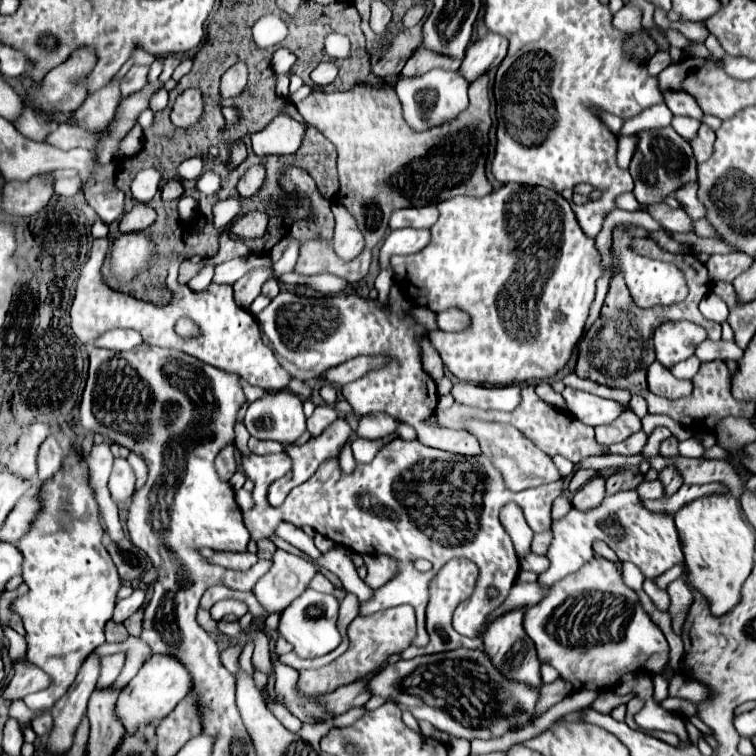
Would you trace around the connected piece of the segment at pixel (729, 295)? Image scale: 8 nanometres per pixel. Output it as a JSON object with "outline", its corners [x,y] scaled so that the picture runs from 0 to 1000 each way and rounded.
{"outline":[[[947,372],[944,377],[942,377],[942,385],[952,393],[952,396],[958,396],[963,403],[974,403],[974,385],[971,385],[971,380],[968,380],[968,374],[960,374],[960,372]]]}

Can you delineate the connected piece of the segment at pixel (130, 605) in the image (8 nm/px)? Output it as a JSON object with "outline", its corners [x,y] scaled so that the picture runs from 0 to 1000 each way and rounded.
{"outline":[[[177,779],[177,784],[169,792],[161,792],[153,798],[148,820],[153,824],[163,824],[164,819],[169,819],[190,798],[190,792],[193,792],[193,784],[188,779]]]}

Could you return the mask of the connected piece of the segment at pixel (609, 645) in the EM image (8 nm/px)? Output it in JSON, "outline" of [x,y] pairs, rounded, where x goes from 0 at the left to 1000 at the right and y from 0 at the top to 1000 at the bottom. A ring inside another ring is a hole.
{"outline":[[[786,737],[762,758],[749,761],[728,776],[728,784],[706,803],[693,808],[693,835],[706,848],[712,872],[738,885],[746,901],[754,901],[762,914],[767,911],[810,911],[825,890],[857,888],[881,890],[884,848],[873,829],[849,806],[844,787],[825,774],[823,761],[812,745],[799,737]]]}

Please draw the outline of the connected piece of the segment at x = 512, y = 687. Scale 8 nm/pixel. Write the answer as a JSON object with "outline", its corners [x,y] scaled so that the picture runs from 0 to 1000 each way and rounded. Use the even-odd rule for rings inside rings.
{"outline":[[[601,858],[511,880],[489,898],[487,911],[524,927],[532,940],[542,940],[550,951],[569,954],[574,962],[619,980],[661,975],[677,962],[698,959],[712,927],[712,911],[667,898],[635,858]],[[566,917],[574,927],[582,927],[582,935],[566,930]]]}

